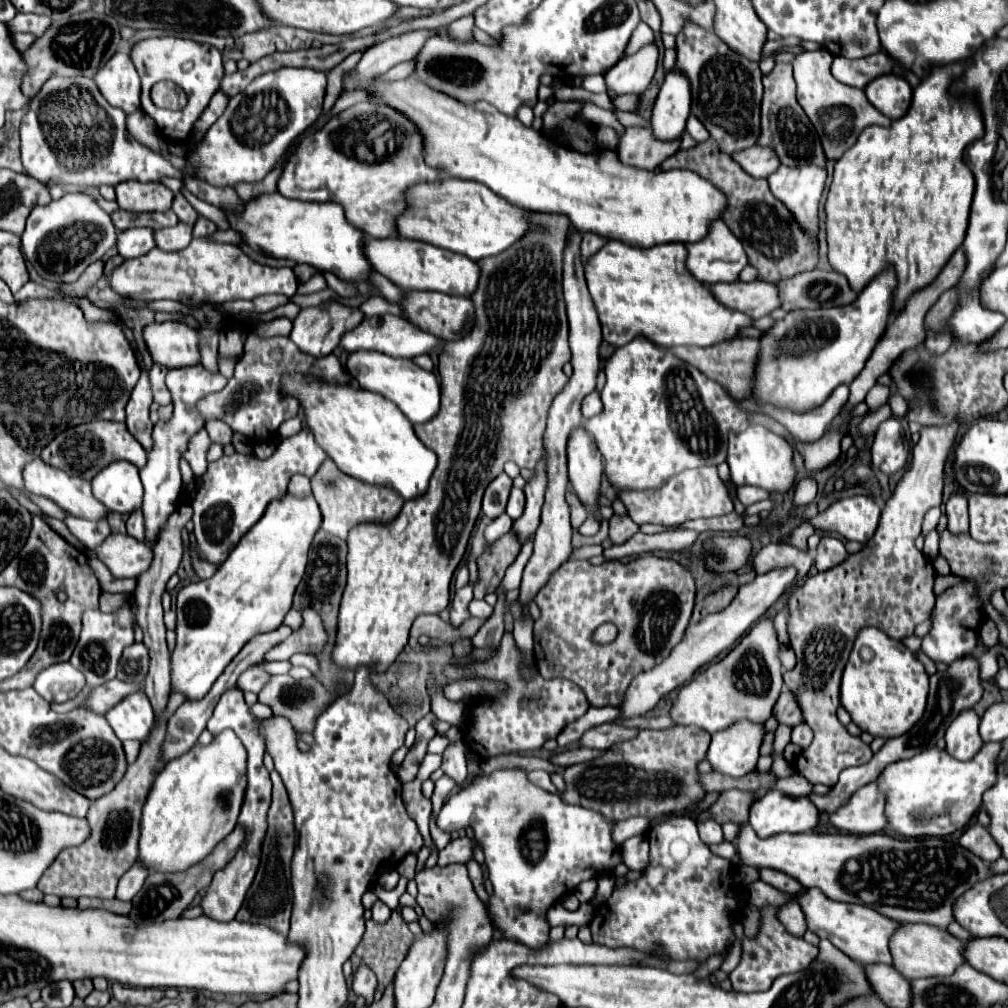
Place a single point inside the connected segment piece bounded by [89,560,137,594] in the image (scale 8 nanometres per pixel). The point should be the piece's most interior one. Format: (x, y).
(109, 583)

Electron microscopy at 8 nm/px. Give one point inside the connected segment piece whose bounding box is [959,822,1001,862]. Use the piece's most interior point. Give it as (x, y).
(976, 838)

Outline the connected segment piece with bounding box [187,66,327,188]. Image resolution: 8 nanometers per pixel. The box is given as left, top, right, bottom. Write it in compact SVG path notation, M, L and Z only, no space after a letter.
M287 66L257 76L243 92L229 100L219 120L187 154L195 178L215 188L263 180L279 164L289 144L319 118L325 88L327 76L307 66Z

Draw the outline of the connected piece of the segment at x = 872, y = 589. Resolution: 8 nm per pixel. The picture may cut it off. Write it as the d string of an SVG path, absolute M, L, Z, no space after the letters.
M953 420L945 426L937 428L921 428L921 440L913 446L913 462L911 468L903 474L901 482L897 484L893 496L887 500L879 528L875 536L867 542L867 546L857 552L847 556L847 560L827 572L817 572L805 580L805 584L795 586L793 592L789 592L787 600L787 610L789 610L789 620L787 620L787 634L789 634L789 646L795 650L797 664L793 670L785 672L785 686L787 690L795 696L803 722L807 722L813 730L813 742L809 748L803 748L801 754L795 758L795 770L805 776L811 784L825 784L825 786L835 786L835 780L839 778L841 770L849 766L861 766L871 760L873 752L871 748L857 736L851 736L845 726L837 720L837 708L841 706L839 702L839 686L841 686L841 674L847 664L853 640L857 632L867 624L881 628L887 632L887 636L895 640L903 640L915 632L915 626L929 620L933 608L935 608L935 594L933 594L933 580L935 580L935 570L931 560L923 556L915 548L915 538L921 534L921 522L923 516L929 508L941 504L943 496L943 468L947 454L953 446L955 434L959 430L959 424Z

